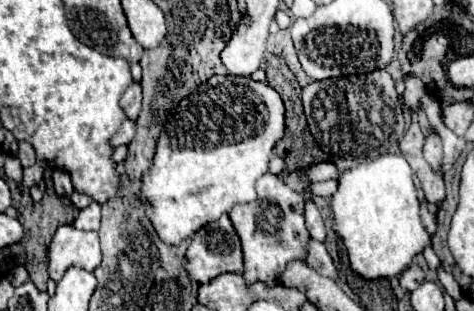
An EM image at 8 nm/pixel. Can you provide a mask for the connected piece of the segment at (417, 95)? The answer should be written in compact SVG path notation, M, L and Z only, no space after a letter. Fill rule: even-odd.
M409 77L405 81L405 93L403 93L403 107L411 113L411 117L415 119L417 117L417 105L421 101L421 97L425 95L425 89L423 89L423 81L419 81L417 77Z

